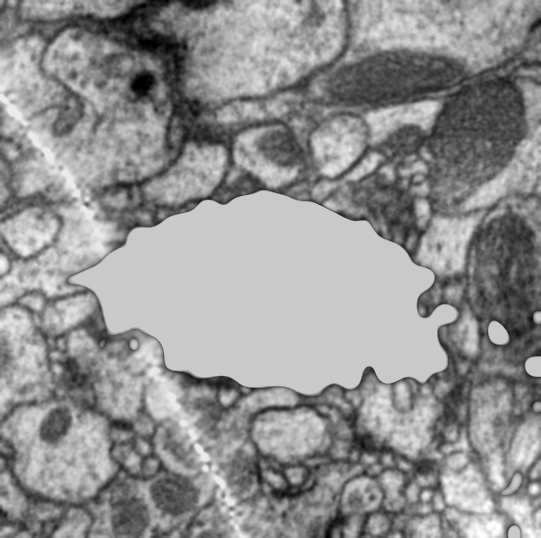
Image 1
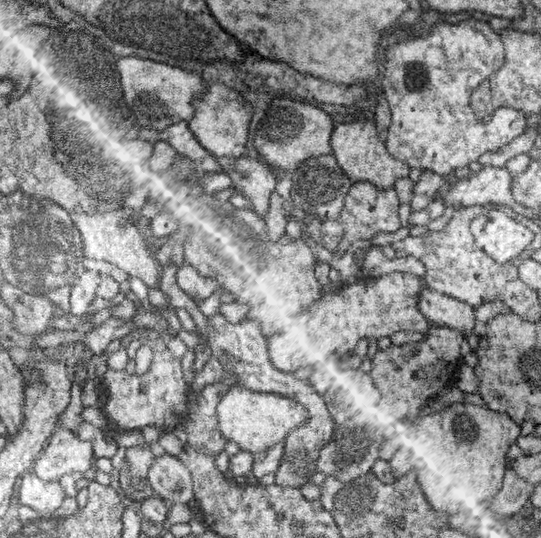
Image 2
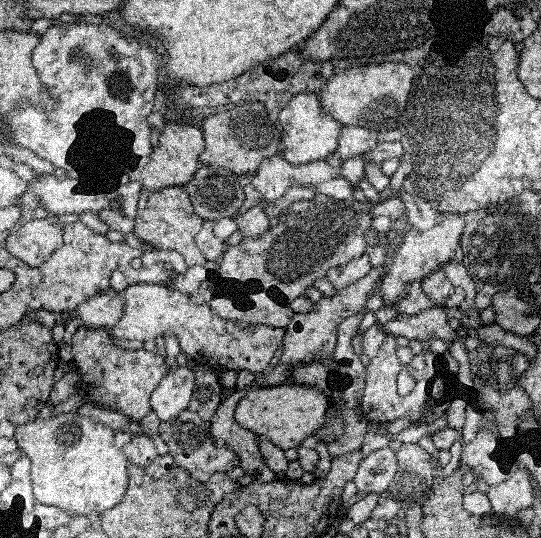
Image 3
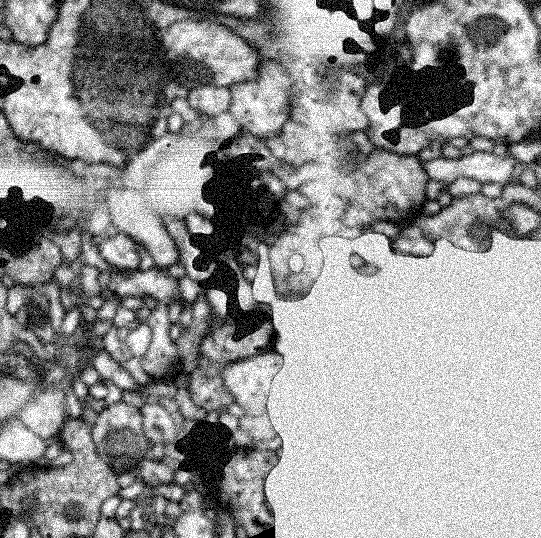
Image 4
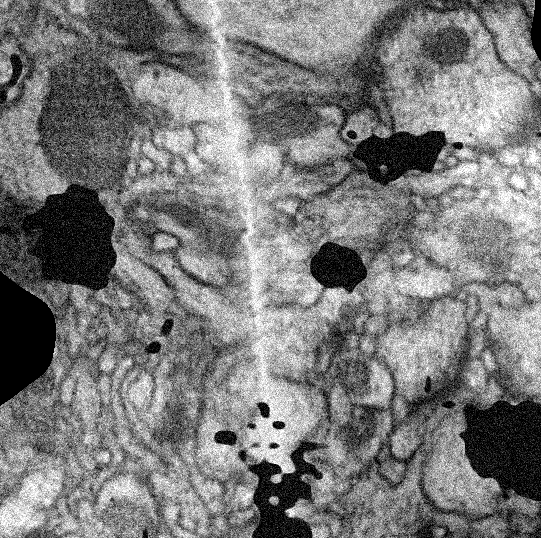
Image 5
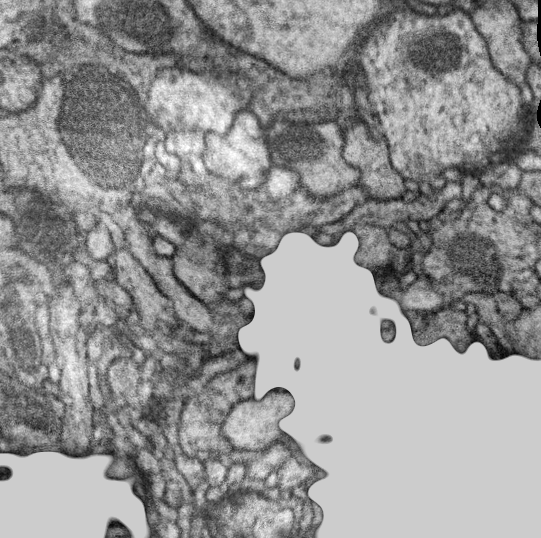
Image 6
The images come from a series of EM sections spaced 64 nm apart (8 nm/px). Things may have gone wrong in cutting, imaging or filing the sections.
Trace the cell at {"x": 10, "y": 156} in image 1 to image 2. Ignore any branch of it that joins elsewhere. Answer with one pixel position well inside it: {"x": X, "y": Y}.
{"x": 519, "y": 163}

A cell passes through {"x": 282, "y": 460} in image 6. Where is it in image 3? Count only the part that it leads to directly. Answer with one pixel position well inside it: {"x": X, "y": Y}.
{"x": 273, "y": 456}

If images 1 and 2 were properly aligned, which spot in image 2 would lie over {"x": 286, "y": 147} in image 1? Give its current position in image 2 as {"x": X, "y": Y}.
{"x": 271, "y": 123}

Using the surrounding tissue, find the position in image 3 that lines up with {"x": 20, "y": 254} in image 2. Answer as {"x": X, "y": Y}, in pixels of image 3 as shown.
{"x": 526, "y": 248}

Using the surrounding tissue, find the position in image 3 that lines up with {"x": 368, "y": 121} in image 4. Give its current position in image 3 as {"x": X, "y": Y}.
{"x": 194, "y": 160}

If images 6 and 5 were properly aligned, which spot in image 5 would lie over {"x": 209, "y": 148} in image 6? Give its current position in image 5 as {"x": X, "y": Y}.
{"x": 201, "y": 139}

